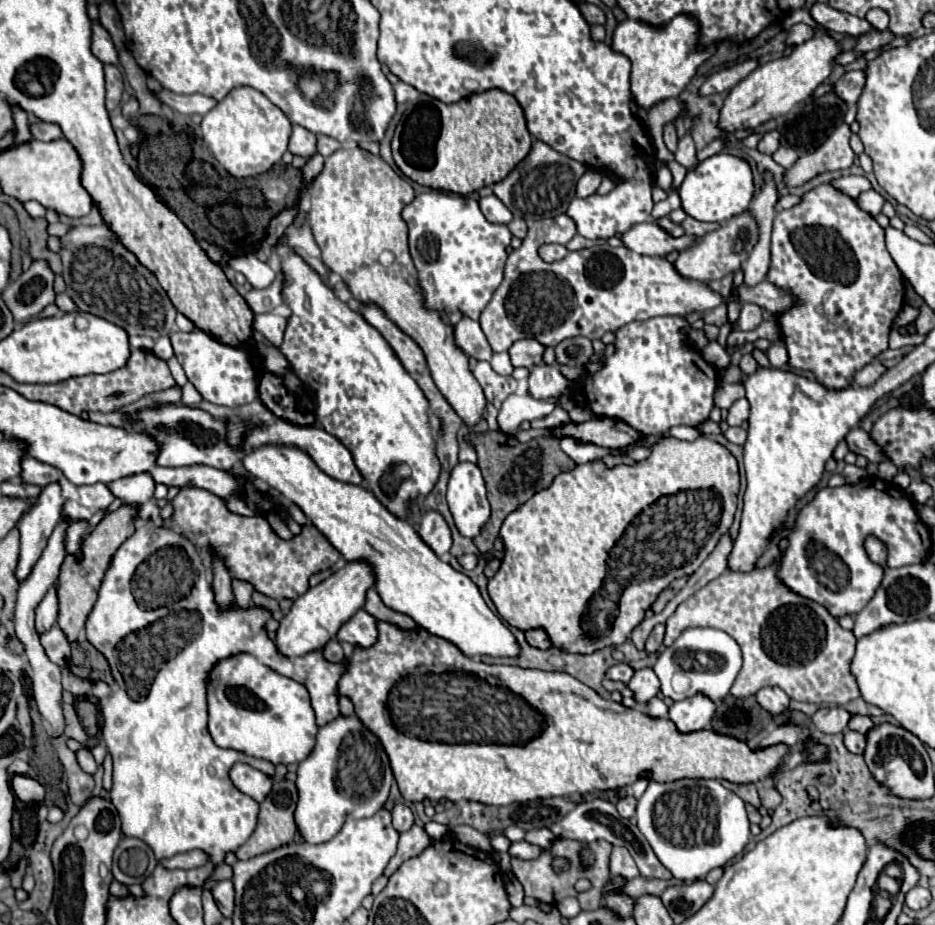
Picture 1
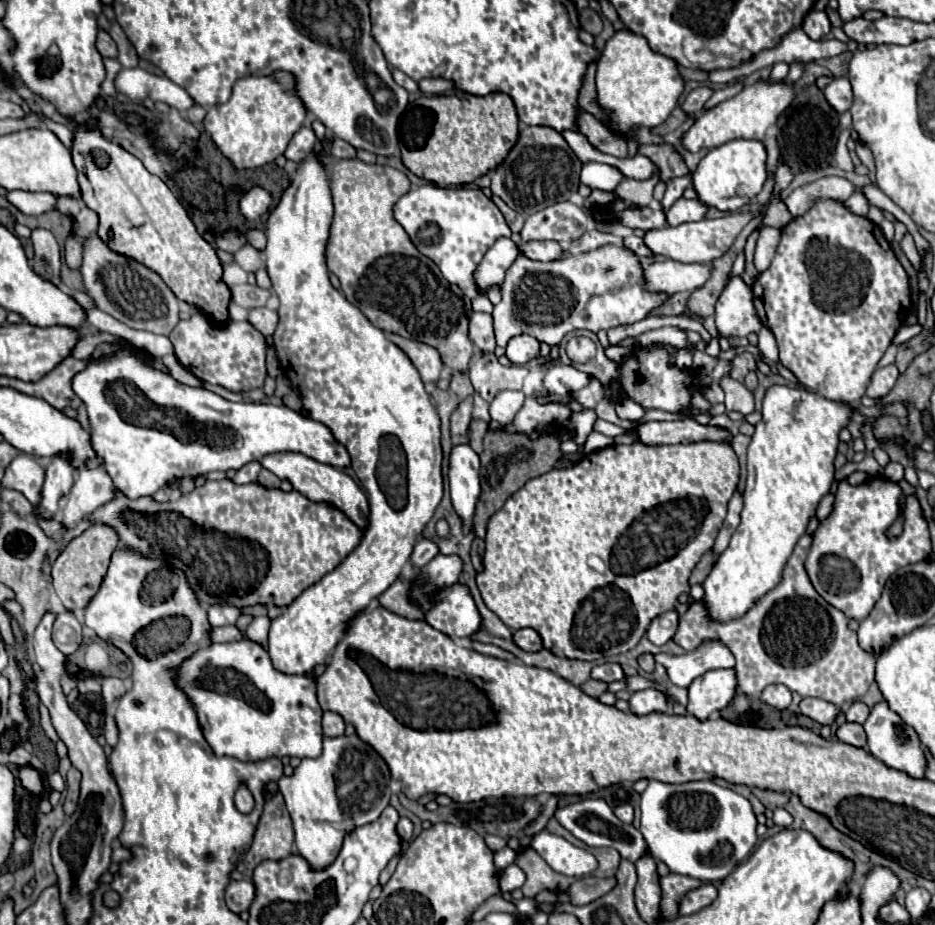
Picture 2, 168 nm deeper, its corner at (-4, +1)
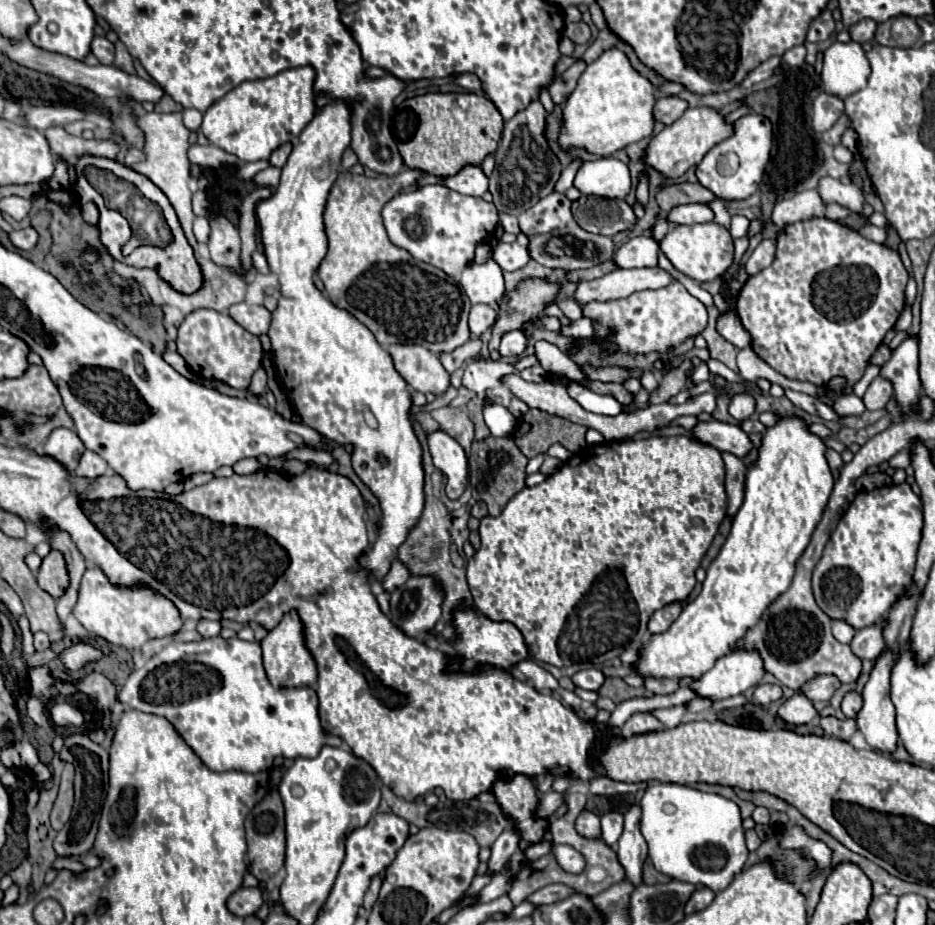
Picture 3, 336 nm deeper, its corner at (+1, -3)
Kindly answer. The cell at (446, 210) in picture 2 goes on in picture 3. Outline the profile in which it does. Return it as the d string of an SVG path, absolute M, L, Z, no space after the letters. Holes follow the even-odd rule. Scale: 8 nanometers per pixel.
M422 185L416 191L392 197L384 205L382 217L388 237L396 247L406 249L418 261L434 265L450 277L458 277L472 263L476 245L494 235L498 209L482 197L462 195L444 185Z

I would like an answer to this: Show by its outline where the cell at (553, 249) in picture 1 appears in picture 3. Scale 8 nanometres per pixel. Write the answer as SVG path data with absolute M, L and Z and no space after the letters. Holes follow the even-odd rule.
M520 235L520 241L516 241L516 243L498 241L498 245L494 247L494 261L498 261L502 271L516 271L516 269L524 267L530 261L528 239L524 235Z

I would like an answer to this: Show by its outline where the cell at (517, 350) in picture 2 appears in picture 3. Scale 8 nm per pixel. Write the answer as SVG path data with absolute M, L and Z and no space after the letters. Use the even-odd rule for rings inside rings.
M516 329L516 331L502 335L498 351L502 357L520 357L526 351L526 343L528 343L528 339L526 339L524 331Z

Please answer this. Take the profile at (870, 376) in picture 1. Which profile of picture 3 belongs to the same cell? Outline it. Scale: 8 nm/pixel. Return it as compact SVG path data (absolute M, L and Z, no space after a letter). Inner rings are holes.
M876 377L870 383L870 387L868 387L866 395L864 395L866 409L884 409L886 403L890 401L892 393L894 393L892 383L888 379L884 379L884 377Z

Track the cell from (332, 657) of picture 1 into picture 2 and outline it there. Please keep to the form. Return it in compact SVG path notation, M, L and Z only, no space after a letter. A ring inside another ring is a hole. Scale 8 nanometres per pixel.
M251 639L235 641L235 643L213 643L207 649L199 649L191 659L187 659L179 673L179 685L191 699L197 709L197 717L203 729L203 735L215 755L229 755L239 761L261 761L269 757L319 757L321 753L321 715L315 695L315 679L324 671L325 665L318 665L312 671L312 676L285 675L271 665L269 653L253 643Z

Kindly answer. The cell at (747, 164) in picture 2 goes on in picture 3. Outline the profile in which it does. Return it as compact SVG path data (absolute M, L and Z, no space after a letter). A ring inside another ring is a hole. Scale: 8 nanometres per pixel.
M748 113L734 121L734 133L714 145L706 157L698 163L696 167L696 177L698 183L710 189L716 197L724 201L738 201L746 199L752 193L758 191L758 185L764 175L764 167L770 159L770 149L772 149L772 125L770 119L764 115Z

